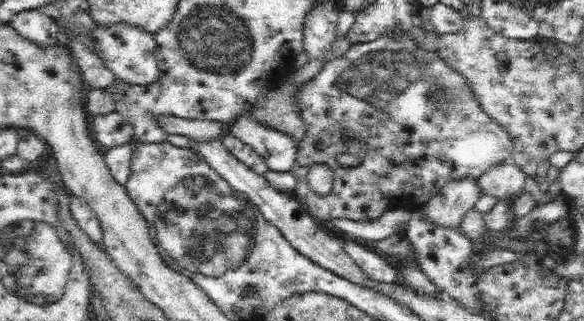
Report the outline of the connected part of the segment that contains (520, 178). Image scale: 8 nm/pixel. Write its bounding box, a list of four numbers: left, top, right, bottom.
[479,158,528,200]

